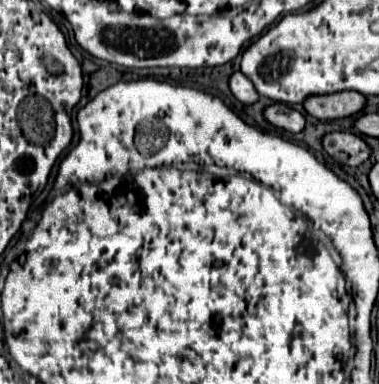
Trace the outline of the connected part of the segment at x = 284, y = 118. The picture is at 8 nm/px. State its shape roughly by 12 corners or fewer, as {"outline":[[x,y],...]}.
{"outline":[[269,105],[265,117],[275,127],[299,133],[305,117],[297,109]]}

